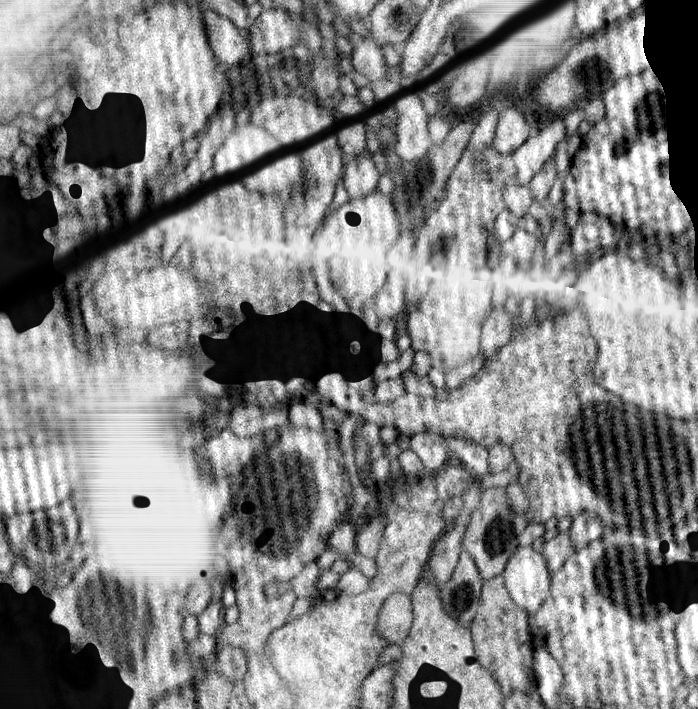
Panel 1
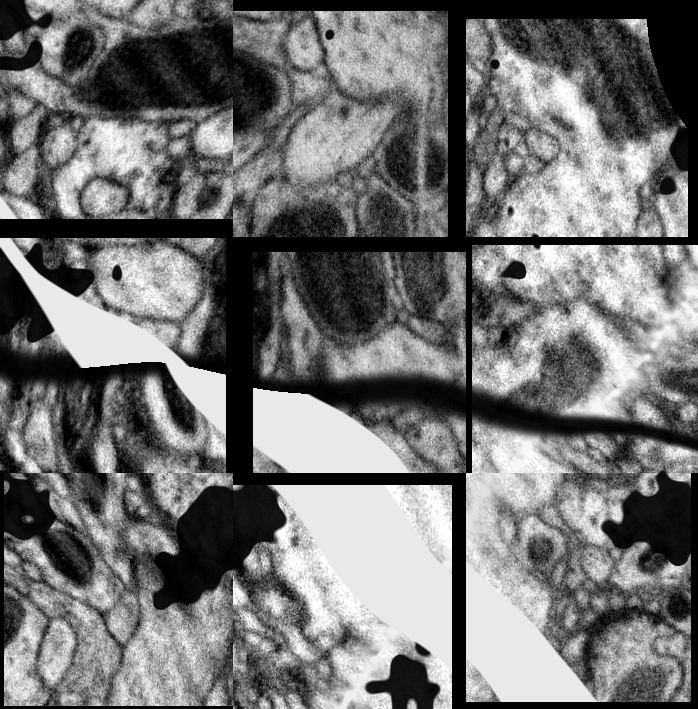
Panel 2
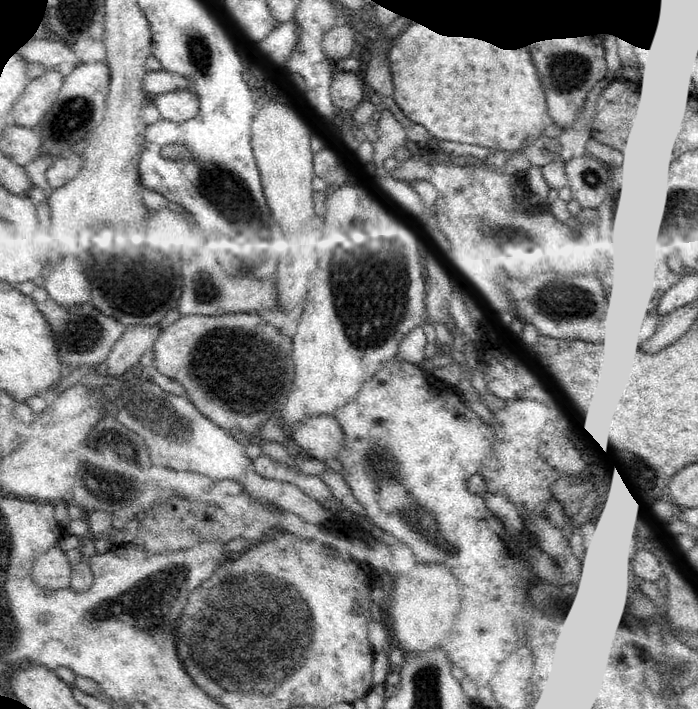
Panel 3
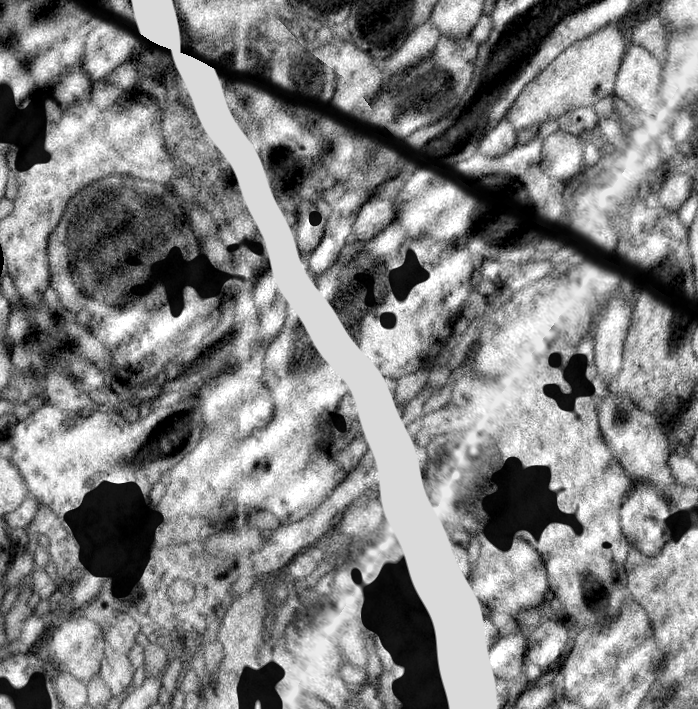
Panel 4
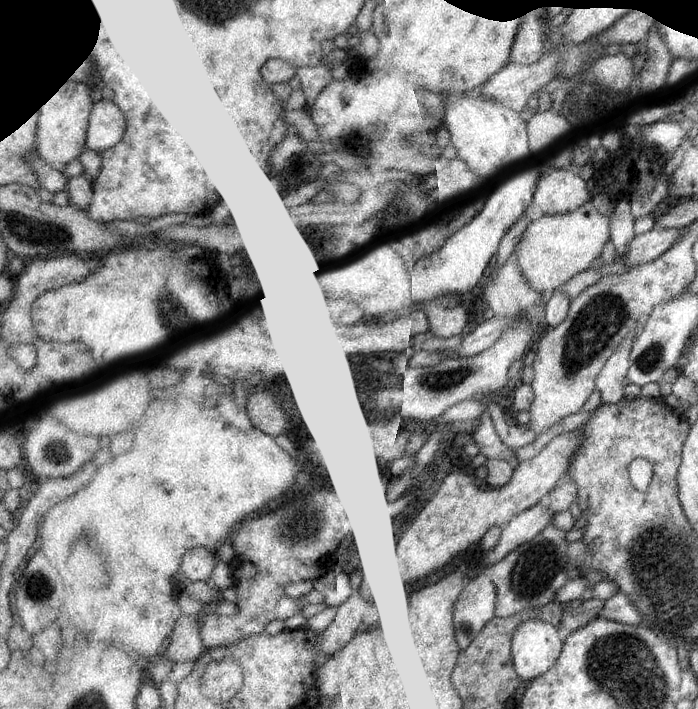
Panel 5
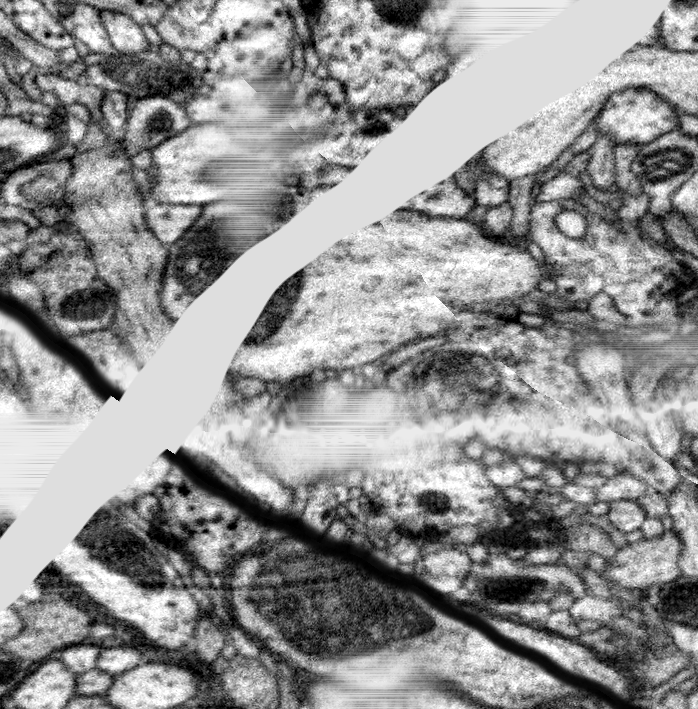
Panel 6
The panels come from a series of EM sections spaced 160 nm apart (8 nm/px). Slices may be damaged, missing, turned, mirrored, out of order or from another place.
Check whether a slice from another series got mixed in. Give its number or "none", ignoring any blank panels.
6

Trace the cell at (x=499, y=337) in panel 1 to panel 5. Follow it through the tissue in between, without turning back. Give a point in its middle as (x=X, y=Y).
(x=611, y=381)

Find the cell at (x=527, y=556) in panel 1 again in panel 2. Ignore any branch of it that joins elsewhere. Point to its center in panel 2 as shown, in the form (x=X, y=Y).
(x=58, y=644)

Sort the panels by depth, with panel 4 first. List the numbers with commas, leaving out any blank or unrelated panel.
4, 3, 2, 5, 1

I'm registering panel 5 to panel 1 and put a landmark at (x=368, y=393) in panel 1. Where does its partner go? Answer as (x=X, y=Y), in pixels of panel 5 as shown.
(x=475, y=402)

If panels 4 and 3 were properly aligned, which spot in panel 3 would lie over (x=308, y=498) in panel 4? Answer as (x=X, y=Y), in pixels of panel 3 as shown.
(x=548, y=544)

